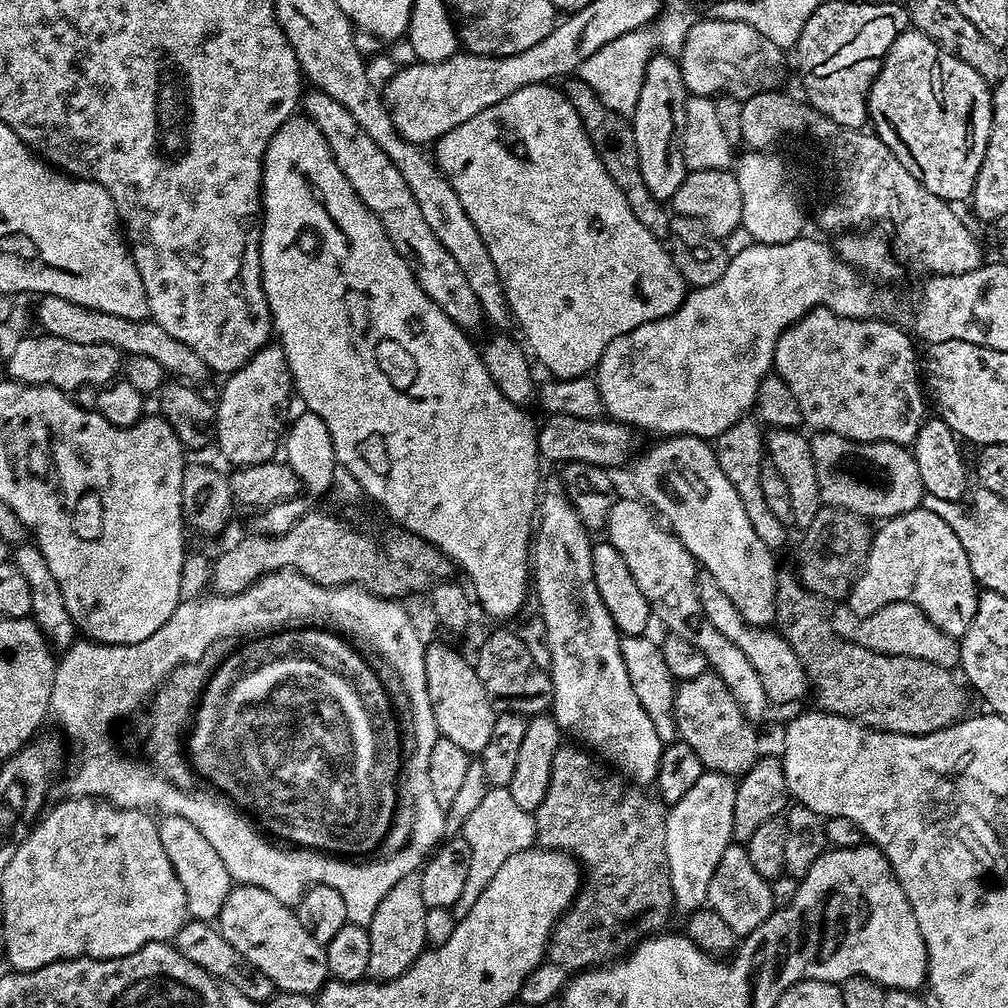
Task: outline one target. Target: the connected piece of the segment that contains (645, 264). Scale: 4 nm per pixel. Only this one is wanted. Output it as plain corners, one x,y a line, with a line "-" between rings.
546,83
514,90
510,98
502,98
502,102
474,114
474,118
462,122
462,126
454,126
454,130
435,141
435,148
434,159
440,171
450,182
450,186
454,186
454,194
458,194
458,199
462,201
462,210
470,214
470,222
478,226
478,234
482,234
482,242
486,242
486,250
490,250
490,259
494,261
508,299
508,311
512,314
515,327
520,327
519,335
527,351
534,357
537,365
540,363
542,367
549,368
555,379
573,380
575,376
589,375
599,364
606,346
614,342
614,338
651,320
666,318
682,306
686,285
682,274
674,266
672,255
662,243
661,237
650,234
650,230
646,230
646,226
642,226
642,222
634,218
634,213
626,202
626,194
622,194
622,190
614,186
614,178
606,174
606,166
602,166
602,158
598,158
588,131
582,126
574,106
570,106
559,87

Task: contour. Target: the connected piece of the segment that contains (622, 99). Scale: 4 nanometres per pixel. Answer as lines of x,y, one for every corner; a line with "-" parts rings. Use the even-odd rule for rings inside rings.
671,8
661,12
652,23
630,34
622,34
622,38
614,38
614,42
606,42
606,46
582,62
579,79
584,80
610,110
631,117
634,106
638,106
638,94
642,94
642,78
650,58
657,50
664,54
679,54
682,50
686,34
695,26
698,13
692,8

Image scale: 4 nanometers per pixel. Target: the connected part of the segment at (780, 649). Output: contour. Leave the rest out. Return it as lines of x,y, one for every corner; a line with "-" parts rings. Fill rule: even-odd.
701,571
697,575
696,585
698,586
698,598
702,602
702,610
706,610
706,618
710,618
710,623
725,638
730,638
730,642
734,642
734,646
738,646
738,650
742,650
742,654
746,654
746,658
750,658
750,663
758,673
758,679
766,689
769,705
792,704
795,700
802,699
804,695
809,695
810,685
806,670
802,666
798,654
794,654
790,642
786,642
786,638
780,635
779,631
765,630
763,627
747,624
742,618
742,614
738,614
734,602
730,602
730,598
726,598
726,590
722,590
722,586
718,586
718,582
714,582
714,578
709,572

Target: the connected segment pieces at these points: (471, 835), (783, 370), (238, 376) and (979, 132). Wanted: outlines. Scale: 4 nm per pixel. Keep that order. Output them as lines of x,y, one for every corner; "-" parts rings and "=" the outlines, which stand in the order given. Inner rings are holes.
489,787
486,798
482,798
482,803
470,814
470,818
466,818
462,838
470,846
470,874
466,874
466,886
462,886
462,895
450,909
453,921
466,918
466,914
470,914
474,902
478,902
478,897
482,895
482,890
490,886
490,878
494,878
494,874
498,874
498,870
510,858
514,858
514,854
525,852
537,843
536,817
514,802
509,787
=
815,308
812,312
806,313
798,322
794,322
780,335
778,346
774,350
774,372
775,375
782,378
782,382
786,382
786,386
790,386
790,391
794,393
794,398
802,409
804,424
807,427
812,427
812,430
816,432
833,432
842,438
850,438
858,442
890,442
891,444
911,446
926,419
926,413
924,413
926,392
922,387
922,364
918,356
916,360
916,348
912,345
914,343
913,337
903,327
900,328
895,328
892,322
884,318
855,320
839,316
825,308
=
269,342
264,345
264,347
257,350
252,357
245,362
244,365
241,366
237,372
231,373
227,377
228,380
224,384
224,389
220,392
220,400
217,399
215,401
216,406
216,439
215,443
218,445
220,444
220,452
222,455
225,456
226,459
232,463
232,466
243,466
246,464
264,464
267,460
273,459
277,455
278,449
281,447
282,444
282,437
285,435
286,432
286,424
285,421
280,421
280,419
285,419
288,404
292,401
292,397
294,395
294,385
292,382
292,371
290,370
290,366
288,365
288,359
286,358
286,354
284,353
284,349
280,347
279,343
276,342
=
915,30
901,31
890,46
890,50
885,54
884,65
880,68
880,73
876,76
872,89
868,92
868,118
871,131
875,132
879,140
886,144
890,154
894,154
898,158
898,162
902,162
902,166
906,166
906,170
910,170
910,174
914,174
914,178
918,178
918,182
922,182
922,186
926,186
926,190
930,190
930,194
938,194
938,198
949,202
967,201
971,197
974,182
978,178
978,170
982,166
982,158
986,154
986,146
990,142
990,130
992,129
992,88
989,81
981,78
978,70
966,66
966,62
962,62
949,52
941,52
933,40
926,38
926,34

